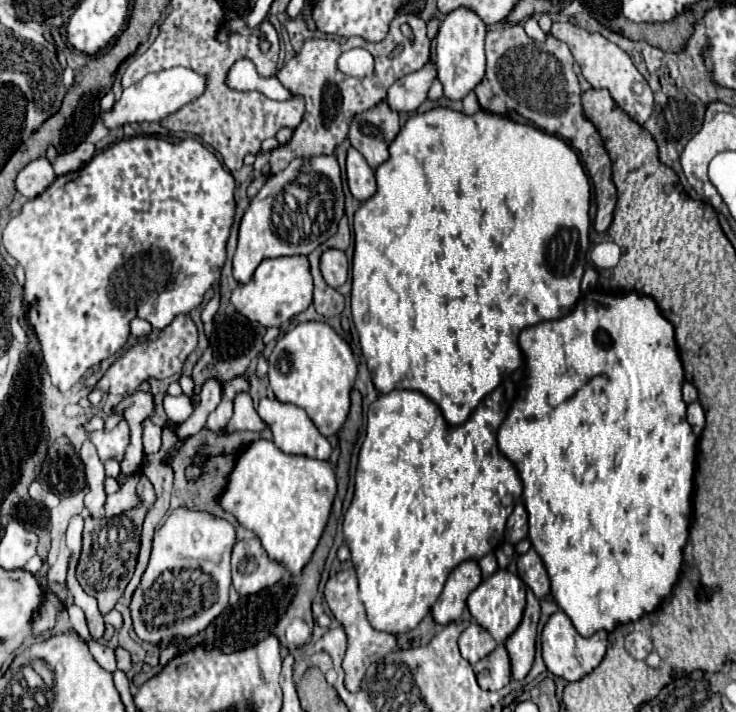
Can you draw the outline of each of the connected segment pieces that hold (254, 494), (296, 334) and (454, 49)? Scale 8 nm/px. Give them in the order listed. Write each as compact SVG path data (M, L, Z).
M256 439L250 441L248 445L242 445L236 451L232 471L228 473L226 479L228 481L224 491L218 495L218 503L222 505L222 509L232 513L242 527L254 531L260 537L262 547L268 551L270 559L284 563L284 567L288 567L292 575L298 575L302 567L308 563L308 559L312 557L324 533L332 509L332 501L336 497L336 477L330 463L320 459L310 459L306 455L288 455L280 451L274 445L274 441Z
M298 323L276 341L274 351L268 357L268 365L268 379L276 399L302 407L324 437L334 435L342 427L350 409L350 391L358 365L350 345L328 323Z
M458 7L446 15L436 37L436 63L438 63L438 79L442 81L444 95L448 99L454 101L464 99L464 95L482 81L486 69L484 39L486 39L486 23L476 15L476 11L468 7Z

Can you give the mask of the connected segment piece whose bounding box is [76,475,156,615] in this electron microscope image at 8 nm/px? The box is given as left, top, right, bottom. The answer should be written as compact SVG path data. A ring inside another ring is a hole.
M144 475L140 477L136 491L142 499L140 509L130 509L112 519L100 517L98 521L94 521L88 517L84 521L84 551L82 551L76 575L78 575L84 591L88 591L90 595L96 597L102 615L106 615L108 611L114 609L116 601L124 593L124 587L128 585L128 579L134 573L136 555L140 549L140 527L144 521L144 511L148 511L148 507L156 501L156 493L152 491L152 485L148 483L148 479Z

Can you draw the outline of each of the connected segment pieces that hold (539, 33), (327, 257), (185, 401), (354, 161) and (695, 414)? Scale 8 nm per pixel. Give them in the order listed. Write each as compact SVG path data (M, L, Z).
M530 17L528 18L528 20L526 21L525 25L524 25L524 29L527 33L527 35L534 39L535 41L538 42L544 42L546 39L546 33L544 33L539 25L538 25L538 21L533 18Z
M326 249L320 257L320 271L330 287L340 287L348 277L348 259L340 249Z
M166 395L166 397L164 397L164 411L166 411L166 415L172 417L174 421L182 423L182 421L186 421L186 419L192 415L194 407L192 407L192 403L190 403L190 399L188 399L186 395L180 395L180 397Z
M348 149L346 157L346 175L348 175L348 187L350 193L358 201L366 201L376 193L376 181L374 181L374 171L366 163L366 159L354 149Z
M698 401L688 405L688 423L692 425L692 431L696 435L702 433L702 429L704 429L704 409L702 409L702 405Z

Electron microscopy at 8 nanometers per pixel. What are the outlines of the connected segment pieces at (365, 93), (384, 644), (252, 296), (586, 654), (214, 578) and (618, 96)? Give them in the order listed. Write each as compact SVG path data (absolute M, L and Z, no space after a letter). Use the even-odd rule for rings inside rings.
M398 15L392 23L390 23L390 37L384 39L384 43L368 43L360 37L350 37L344 43L338 43L334 39L314 39L314 41L306 41L302 51L296 53L278 73L278 81L290 89L292 93L300 93L306 101L306 113L302 123L294 129L292 139L286 145L276 147L270 153L270 171L266 175L254 177L250 187L248 187L248 199L254 199L258 195L258 191L264 187L266 179L280 173L282 169L288 167L288 163L296 157L302 159L310 159L310 157L318 157L318 155L332 155L334 149L346 139L348 135L348 123L350 119L360 113L366 111L370 107L374 107L378 101L382 101L388 93L388 87L398 81L400 77L418 71L420 67L424 67L424 63L428 61L430 55L430 41L426 37L426 23L416 17L416 15ZM408 23L414 29L414 41L410 43L402 31L400 25ZM402 45L402 51L398 55L392 55L392 51ZM352 47L362 47L366 51L372 53L374 61L376 61L376 69L372 75L368 77L350 77L346 73L342 73L336 65L338 57L352 49Z
M344 569L344 571L338 571L336 575L332 575L326 583L324 597L326 597L326 603L332 611L332 615L338 619L338 623L344 627L344 631L348 635L348 647L346 647L346 655L342 661L342 669L346 673L344 685L348 691L360 691L360 683L362 683L362 677L364 677L368 665L374 661L380 661L384 655L396 651L396 647L398 647L396 635L376 631L370 625L366 611L364 611L364 605L358 597L358 579L356 579L354 569Z
M278 257L266 259L254 271L250 283L238 285L232 291L232 305L236 311L262 327L280 327L282 323L290 321L294 315L304 311L312 303L312 275L306 257Z
M558 609L542 629L542 657L544 657L544 663L546 663L546 667L552 675L564 677L566 681L576 681L576 679L584 677L586 673L590 673L602 661L602 657L606 653L606 647L608 647L608 633L606 631L598 631L592 637L582 637L574 629L570 617L562 609Z
M174 511L152 539L148 567L128 605L134 633L152 645L170 641L160 649L160 667L178 655L176 641L204 631L228 605L230 551L236 541L234 527L202 511Z
M554 23L550 33L570 47L576 63L582 67L584 79L594 89L608 89L612 99L620 105L620 109L624 109L636 123L644 125L644 121L652 115L652 109L654 109L652 89L648 81L638 73L632 59L618 45L608 41L600 33L588 33L586 29L580 29L572 23Z

